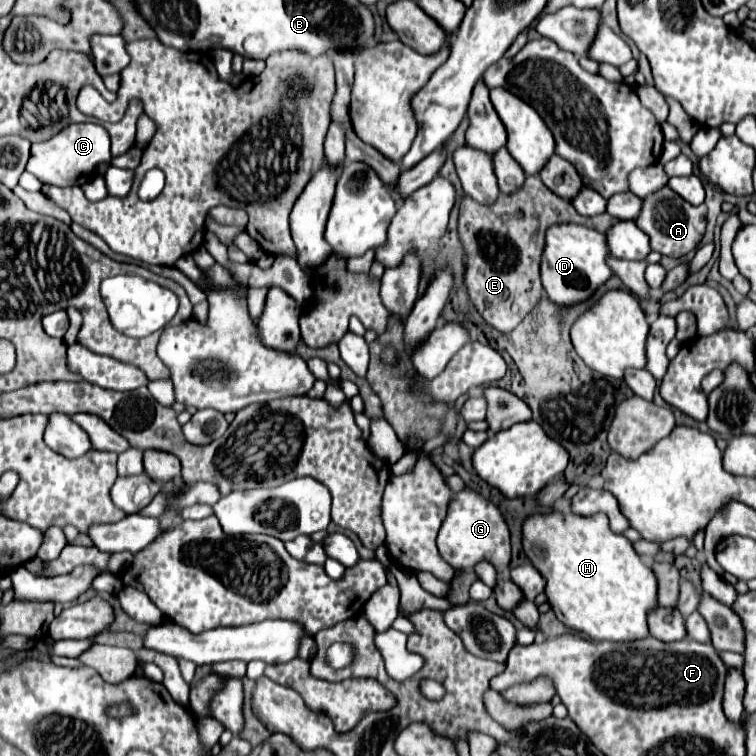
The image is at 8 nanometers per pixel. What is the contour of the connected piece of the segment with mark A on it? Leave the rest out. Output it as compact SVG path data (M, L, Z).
M664 186L642 200L642 210L634 222L642 232L650 236L650 248L654 252L660 252L662 256L670 256L670 258L680 258L698 248L706 230L706 216L706 204L692 206L684 202L674 190Z

